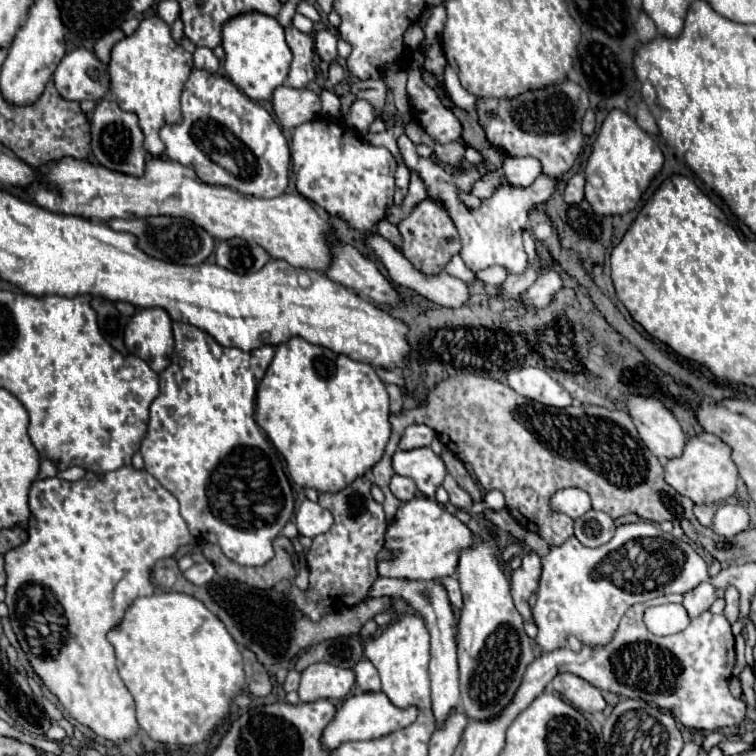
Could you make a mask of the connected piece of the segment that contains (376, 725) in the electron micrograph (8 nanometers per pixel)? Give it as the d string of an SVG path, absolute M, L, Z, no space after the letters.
M359 692L353 694L345 700L345 704L341 706L341 710L337 712L337 716L333 718L333 722L325 728L321 744L327 750L335 750L341 742L347 740L373 740L373 738L381 738L385 734L391 734L395 730L401 730L409 724L415 722L417 718L417 708L395 708L395 704L391 704L387 700L385 692Z

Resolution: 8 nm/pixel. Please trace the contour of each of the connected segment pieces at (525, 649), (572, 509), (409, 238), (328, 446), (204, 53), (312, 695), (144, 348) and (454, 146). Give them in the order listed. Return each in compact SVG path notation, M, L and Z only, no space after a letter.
M483 538L471 548L463 548L457 564L463 592L463 610L457 624L461 702L465 714L475 720L489 720L511 702L527 664L535 658L531 638L523 630L523 618L511 600L509 580L499 566L497 550L493 540Z
M561 488L551 496L551 508L567 516L583 516L591 510L591 498L581 488Z
M423 200L419 202L411 214L401 220L397 224L399 232L401 232L401 246L399 246L399 252L411 260L413 268L427 274L427 276L435 276L435 274L441 274L445 272L445 266L447 262L461 252L461 244L459 244L459 234L455 232L455 224L451 220L451 216L441 210L435 202L431 200Z
M299 336L275 348L275 358L257 388L255 420L287 460L293 482L317 492L339 492L351 484L351 480L365 476L381 460L391 436L389 396L373 366L335 354Z
M197 48L193 52L193 60L195 60L197 68L205 68L209 72L217 72L217 68L219 68L219 60L211 52L211 48Z
M327 662L311 664L301 672L299 700L313 702L319 698L343 700L355 684L355 674L349 668L339 668Z
M141 308L125 326L125 346L145 360L151 370L163 372L173 354L171 318L163 308Z
M429 140L429 146L433 148L435 156L439 162L443 164L449 164L451 168L459 168L461 162L463 162L463 156L465 156L465 148L457 142L449 142L449 144L437 144L437 142L431 142Z

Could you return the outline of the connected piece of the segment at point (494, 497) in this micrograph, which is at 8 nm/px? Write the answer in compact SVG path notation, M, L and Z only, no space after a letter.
M493 490L493 492L485 494L485 498L483 498L483 502L481 502L479 506L481 506L483 510L493 510L493 512L501 512L501 510L505 508L505 498L503 498L503 494L501 494L501 492Z

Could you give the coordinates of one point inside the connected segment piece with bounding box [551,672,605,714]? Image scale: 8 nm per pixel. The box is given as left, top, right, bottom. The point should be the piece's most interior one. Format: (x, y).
(586, 698)

